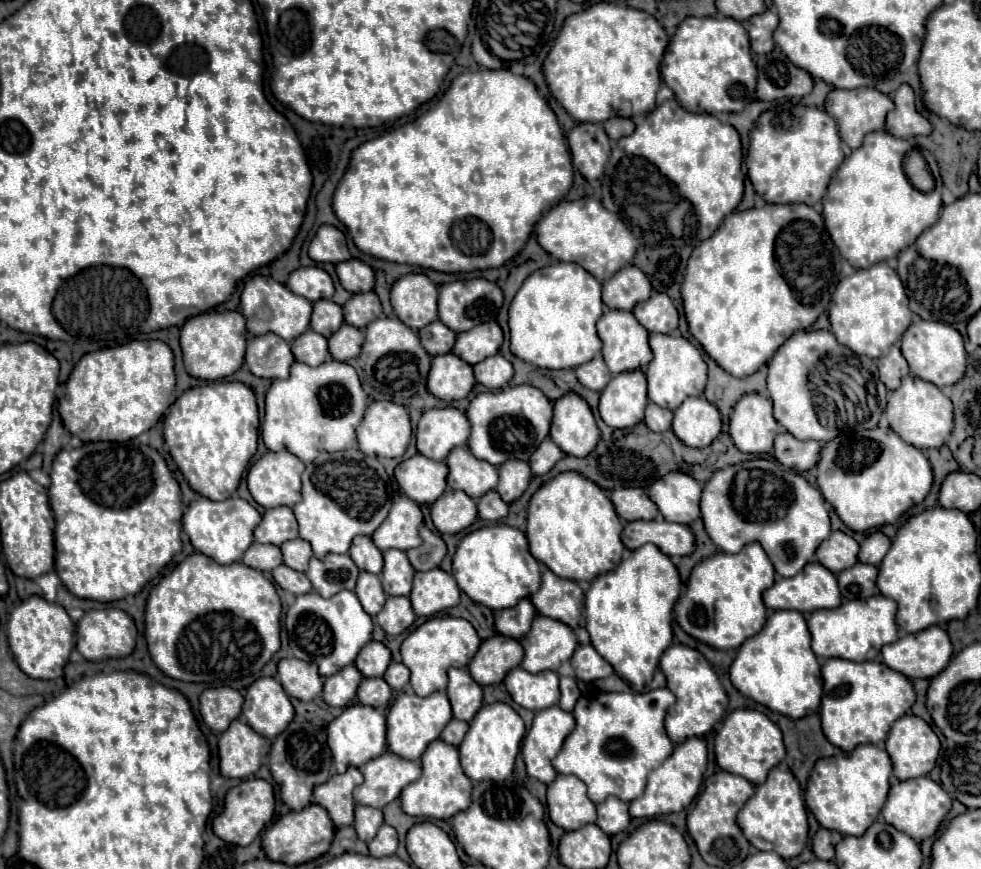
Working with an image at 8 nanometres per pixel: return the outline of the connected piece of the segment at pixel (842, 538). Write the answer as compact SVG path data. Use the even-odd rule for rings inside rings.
M832 532L830 538L824 540L816 550L816 558L830 572L838 574L840 570L858 562L858 542L844 532Z

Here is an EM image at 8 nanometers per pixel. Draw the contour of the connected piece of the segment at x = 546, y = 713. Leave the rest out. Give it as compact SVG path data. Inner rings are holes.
M550 706L536 712L532 728L528 730L522 744L526 770L532 778L538 778L544 784L550 784L556 778L552 758L560 752L572 728L576 728L574 716L564 712L560 706Z

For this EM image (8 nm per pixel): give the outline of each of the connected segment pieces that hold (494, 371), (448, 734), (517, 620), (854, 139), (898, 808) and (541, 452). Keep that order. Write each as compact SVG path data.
M496 354L496 356L490 356L490 358L482 360L480 364L476 364L474 376L480 384L484 384L488 388L504 388L510 382L510 378L514 376L514 368L502 354Z
M452 718L452 720L446 724L446 728L442 730L442 736L440 736L440 738L442 738L444 742L452 744L452 746L458 746L458 744L464 740L466 732L468 732L468 722Z
M524 598L514 608L506 608L496 616L496 630L502 636L520 640L524 634L528 634L534 616L536 616L536 608L532 608L532 602Z
M836 88L826 98L826 112L830 116L834 116L834 120L838 122L838 128L840 128L840 136L842 136L844 144L848 144L850 148L860 148L860 144L868 132L884 130L886 114L892 108L894 108L892 98L878 92L876 88L856 88L856 90L838 90Z
M922 776L922 778L904 780L904 782L894 782L890 786L888 800L882 808L882 816L896 830L900 830L900 832L912 836L916 842L920 842L920 840L932 838L936 834L942 820L950 812L950 806L952 806L952 798L948 796L948 792L940 784L936 784L932 778Z
M544 438L542 444L536 448L536 452L530 456L532 474L536 474L536 476L546 474L562 456L564 456L564 452L560 450L560 446L556 446L550 438Z

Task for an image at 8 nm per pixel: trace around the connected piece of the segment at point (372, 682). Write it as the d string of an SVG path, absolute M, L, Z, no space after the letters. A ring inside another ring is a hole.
M364 678L358 688L358 702L384 710L392 698L392 688L384 678Z

